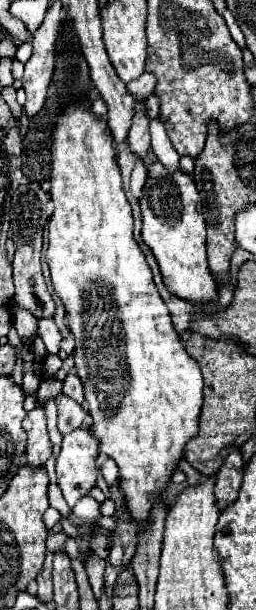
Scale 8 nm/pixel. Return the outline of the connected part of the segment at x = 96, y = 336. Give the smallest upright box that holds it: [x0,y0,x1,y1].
[47,99,203,531]

